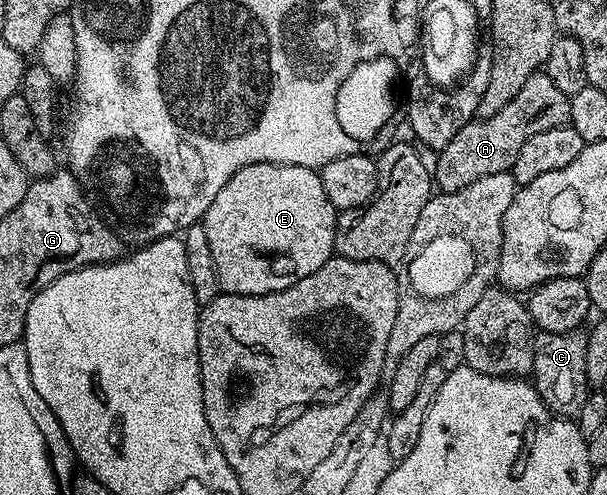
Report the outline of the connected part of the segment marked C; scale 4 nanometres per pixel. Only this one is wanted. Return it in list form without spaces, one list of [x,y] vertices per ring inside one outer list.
[[[582,330],[539,331],[533,345],[533,369],[531,375],[537,393],[554,415],[577,417],[585,397],[589,393],[589,384],[585,377],[586,334]]]

